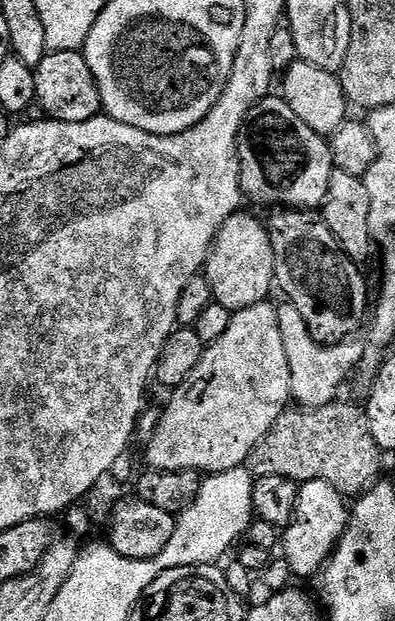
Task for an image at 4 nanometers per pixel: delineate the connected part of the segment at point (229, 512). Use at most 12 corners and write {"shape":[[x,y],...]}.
{"shape":[[246,467],[208,475],[182,519],[203,520],[203,556],[222,561],[253,519]]}

